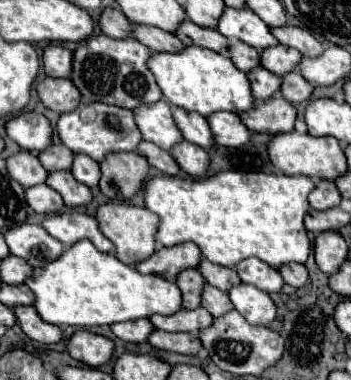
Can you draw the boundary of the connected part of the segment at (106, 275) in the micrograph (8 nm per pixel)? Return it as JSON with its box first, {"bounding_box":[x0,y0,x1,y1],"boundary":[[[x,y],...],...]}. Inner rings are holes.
{"bounding_box":[25,240,181,328],"boundary":[[[89,240],[75,242],[57,260],[35,268],[25,284],[35,296],[37,314],[45,322],[59,326],[89,328],[151,314],[173,314],[181,308],[181,292],[175,282],[139,274],[133,266],[117,260],[115,254],[99,252]]]}

